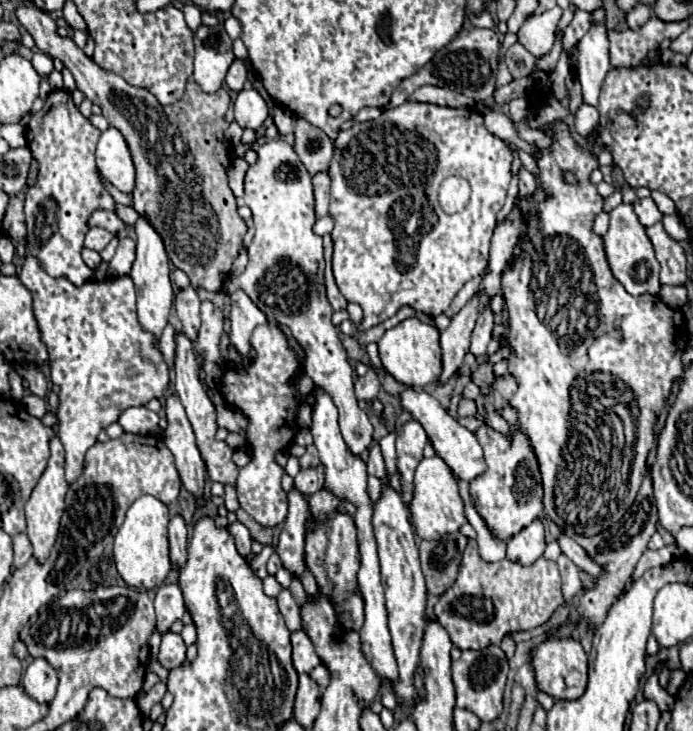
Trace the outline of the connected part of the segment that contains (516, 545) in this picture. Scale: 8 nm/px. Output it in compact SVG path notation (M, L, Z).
M534 519L526 529L516 533L508 539L508 559L518 561L522 565L534 563L538 557L542 557L546 547L544 541L544 523L542 519Z

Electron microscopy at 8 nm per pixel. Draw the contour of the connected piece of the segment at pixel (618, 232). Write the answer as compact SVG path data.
M620 203L610 213L610 229L602 239L604 239L610 269L612 269L614 277L622 283L622 287L634 297L644 295L644 293L658 295L658 291L660 291L660 283L658 283L660 263L654 255L652 241L646 237L646 227L638 221L638 215L634 213L632 205Z

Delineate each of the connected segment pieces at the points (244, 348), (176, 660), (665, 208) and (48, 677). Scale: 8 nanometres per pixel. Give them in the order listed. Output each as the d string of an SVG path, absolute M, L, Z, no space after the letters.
M238 289L236 293L230 295L230 323L232 323L232 333L230 333L232 345L242 355L248 355L250 351L248 339L254 327L266 323L266 315L250 301L246 293L242 293L242 289Z
M166 631L162 635L160 649L158 649L158 653L152 655L152 659L158 661L166 669L180 667L184 663L184 657L186 657L186 645L184 645L182 637L178 633L172 633L172 631Z
M652 191L652 199L656 201L658 209L660 209L664 215L676 213L676 205L674 205L674 201L672 201L670 197L666 197L666 193L662 193L662 191Z
M38 657L28 665L28 669L22 677L22 687L36 701L50 703L54 699L54 693L58 687L58 673L44 657Z

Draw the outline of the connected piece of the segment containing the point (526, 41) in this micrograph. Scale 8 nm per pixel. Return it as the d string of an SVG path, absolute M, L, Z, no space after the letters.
M558 5L540 13L540 15L532 15L530 19L526 19L526 23L520 27L518 31L518 41L536 57L544 57L552 51L554 45L554 31L556 25L562 17L562 9Z

